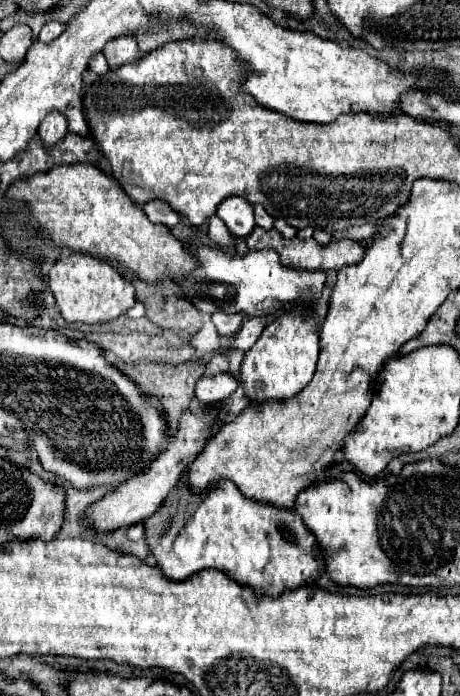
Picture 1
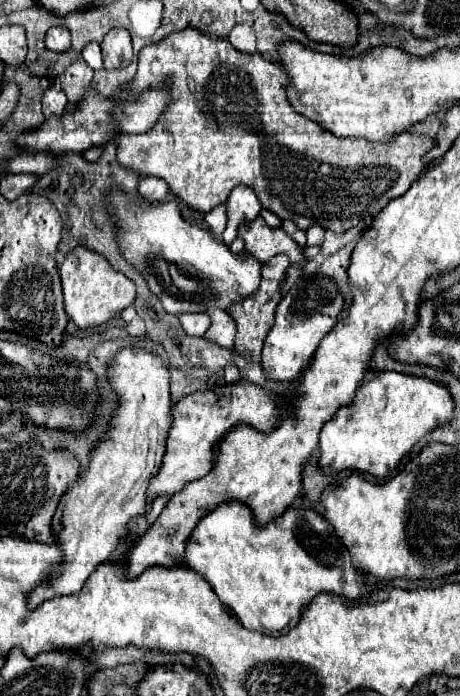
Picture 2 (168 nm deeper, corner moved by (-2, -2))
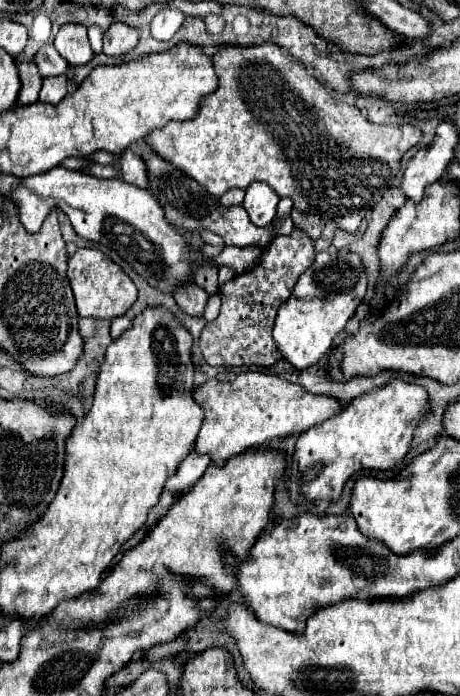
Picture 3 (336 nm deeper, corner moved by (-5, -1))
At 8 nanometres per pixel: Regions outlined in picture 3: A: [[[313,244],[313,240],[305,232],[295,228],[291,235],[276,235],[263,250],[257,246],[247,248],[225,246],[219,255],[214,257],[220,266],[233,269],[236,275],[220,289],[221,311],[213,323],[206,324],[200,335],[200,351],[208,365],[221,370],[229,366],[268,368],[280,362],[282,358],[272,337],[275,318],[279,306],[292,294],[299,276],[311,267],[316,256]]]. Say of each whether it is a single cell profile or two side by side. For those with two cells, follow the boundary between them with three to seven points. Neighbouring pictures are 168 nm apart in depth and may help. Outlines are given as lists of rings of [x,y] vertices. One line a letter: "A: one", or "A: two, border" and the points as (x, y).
A: two, border (262, 250), (260, 259), (255, 266), (236, 274)

